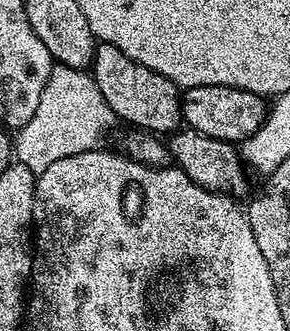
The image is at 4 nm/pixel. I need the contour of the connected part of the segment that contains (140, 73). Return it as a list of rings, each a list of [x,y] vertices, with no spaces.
[[[104,43],[96,47],[89,71],[97,82],[97,90],[101,90],[105,102],[109,102],[109,110],[113,110],[122,123],[124,120],[132,129],[156,134],[170,134],[180,127],[183,119],[181,90],[169,82],[165,74],[141,66],[141,62],[133,62],[133,58],[121,54],[117,46]]]

